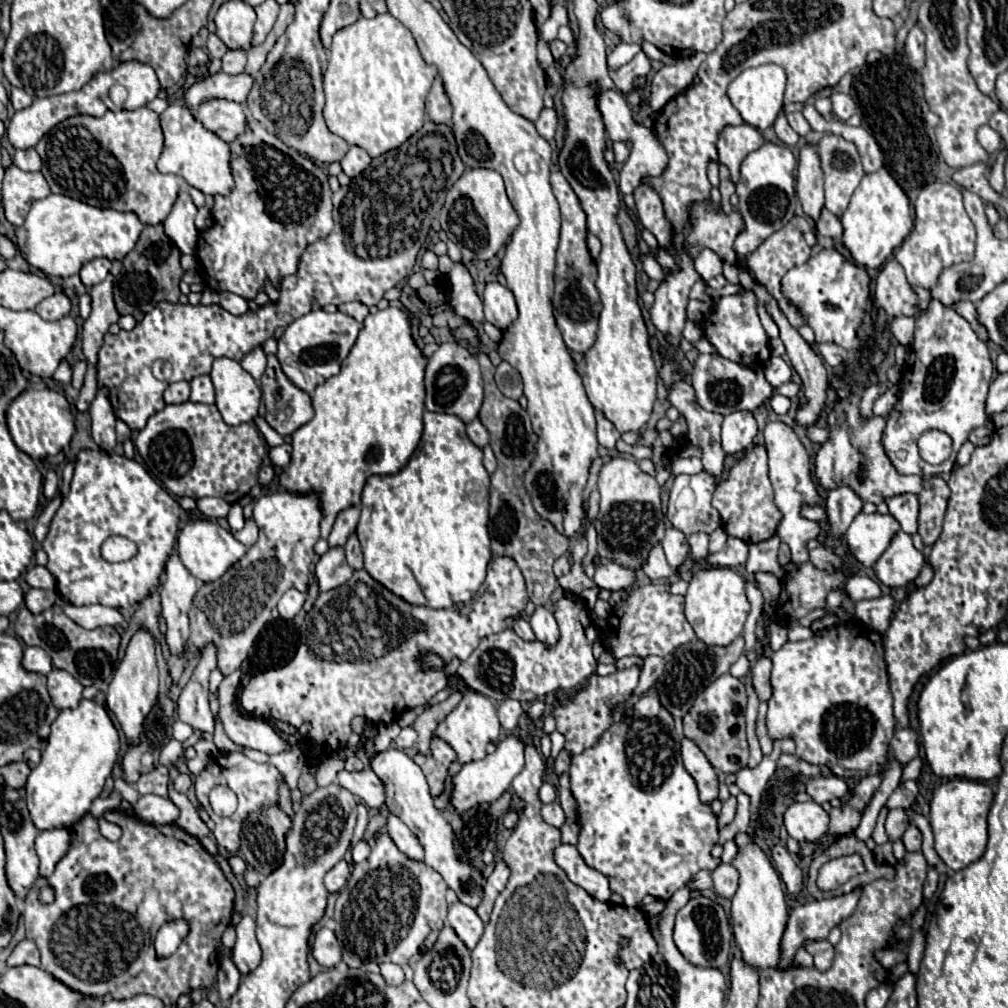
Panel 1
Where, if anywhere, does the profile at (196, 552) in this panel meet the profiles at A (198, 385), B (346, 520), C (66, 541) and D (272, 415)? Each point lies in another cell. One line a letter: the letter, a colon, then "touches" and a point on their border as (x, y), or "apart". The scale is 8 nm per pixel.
A: apart
B: apart
C: touches (176, 539)
D: apart

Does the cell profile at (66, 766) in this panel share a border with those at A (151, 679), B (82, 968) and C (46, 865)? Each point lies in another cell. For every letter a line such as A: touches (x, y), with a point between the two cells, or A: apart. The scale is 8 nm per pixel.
A: touches (111, 715)
B: touches (79, 820)
C: touches (53, 829)

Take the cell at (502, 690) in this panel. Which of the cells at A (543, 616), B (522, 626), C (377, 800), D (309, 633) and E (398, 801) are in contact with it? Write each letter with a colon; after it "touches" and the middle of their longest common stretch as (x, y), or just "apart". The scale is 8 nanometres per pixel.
A: touches (558, 631)
B: touches (521, 637)
C: apart
D: touches (483, 638)
E: apart

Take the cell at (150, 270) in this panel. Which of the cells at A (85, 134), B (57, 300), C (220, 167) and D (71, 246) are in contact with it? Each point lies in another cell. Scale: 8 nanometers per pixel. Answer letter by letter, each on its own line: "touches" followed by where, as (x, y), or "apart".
A: touches (153, 224)
B: apart
C: apart
D: touches (135, 242)

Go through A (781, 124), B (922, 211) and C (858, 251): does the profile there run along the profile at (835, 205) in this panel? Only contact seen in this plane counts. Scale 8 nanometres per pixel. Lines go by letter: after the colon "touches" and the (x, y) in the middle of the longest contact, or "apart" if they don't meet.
A: apart
B: apart
C: touches (851, 195)

